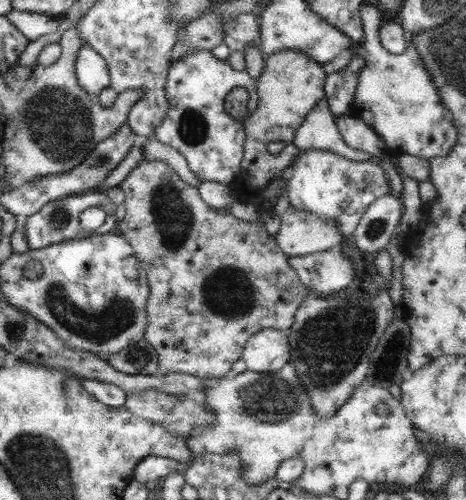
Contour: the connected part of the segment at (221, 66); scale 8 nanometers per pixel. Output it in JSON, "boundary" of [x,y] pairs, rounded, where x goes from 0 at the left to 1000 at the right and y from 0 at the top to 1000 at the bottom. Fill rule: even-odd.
{"boundary":[[[414,98],[388,118],[365,122],[352,172],[361,224],[333,258],[330,274],[395,312],[429,364],[461,362],[494,372],[502,356],[517,352],[526,258],[519,244],[500,238],[481,220],[483,194],[504,174],[532,182],[536,200],[530,222],[545,226],[556,206],[549,162],[536,150],[506,142],[489,120],[468,118],[455,100]]]}

